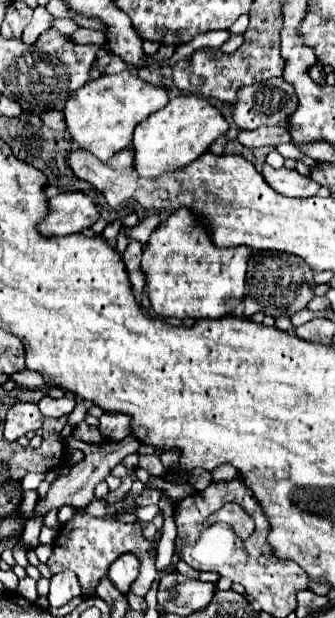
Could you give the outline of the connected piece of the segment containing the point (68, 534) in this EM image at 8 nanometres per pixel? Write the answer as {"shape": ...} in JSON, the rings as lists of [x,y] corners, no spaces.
{"shape":[[[78,509],[74,513],[74,517],[60,525],[56,543],[54,543],[54,551],[48,559],[48,569],[52,571],[52,575],[60,573],[60,571],[74,571],[76,575],[80,575],[80,587],[82,587],[82,595],[90,597],[96,589],[96,585],[100,583],[102,577],[106,577],[110,565],[116,561],[116,557],[124,555],[124,553],[132,553],[140,559],[140,573],[132,585],[132,591],[140,597],[144,597],[152,583],[154,583],[154,555],[152,555],[152,545],[150,541],[142,535],[142,527],[138,523],[120,523],[116,521],[116,515],[104,515],[104,517],[92,517],[82,509]]]}

